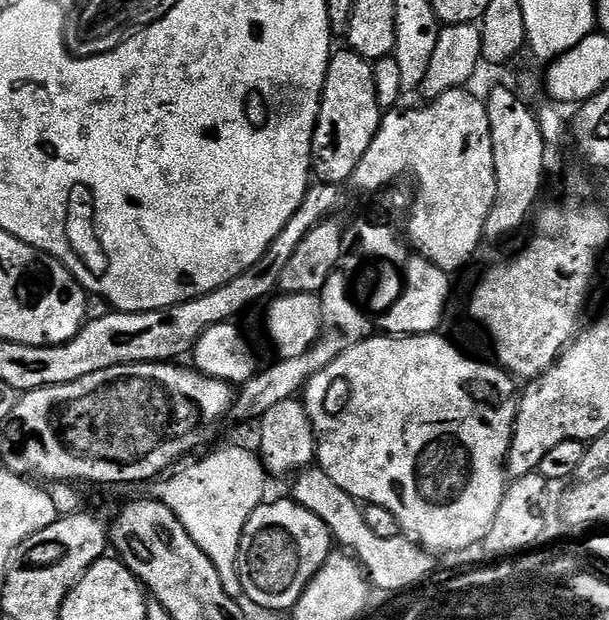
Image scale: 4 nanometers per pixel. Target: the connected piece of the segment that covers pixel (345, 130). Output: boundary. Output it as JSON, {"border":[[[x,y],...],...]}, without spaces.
{"border":[[[350,49],[336,50],[329,61],[329,69],[325,77],[325,89],[321,97],[321,109],[317,117],[317,125],[313,133],[311,146],[311,165],[313,175],[318,182],[332,185],[343,185],[361,165],[361,157],[365,157],[365,149],[373,145],[373,137],[379,131],[381,108],[377,101],[377,85],[373,85],[373,66],[362,59],[358,53]]]}

